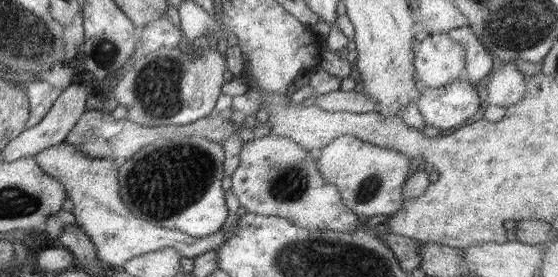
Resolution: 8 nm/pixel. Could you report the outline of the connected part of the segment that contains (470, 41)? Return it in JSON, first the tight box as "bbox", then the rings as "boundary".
{"bbox":[447,26,492,85],"boundary":[[[468,26],[451,29],[447,35],[463,47],[464,72],[462,78],[473,85],[483,76],[487,76],[492,72],[492,56],[488,49],[475,38]]]}

